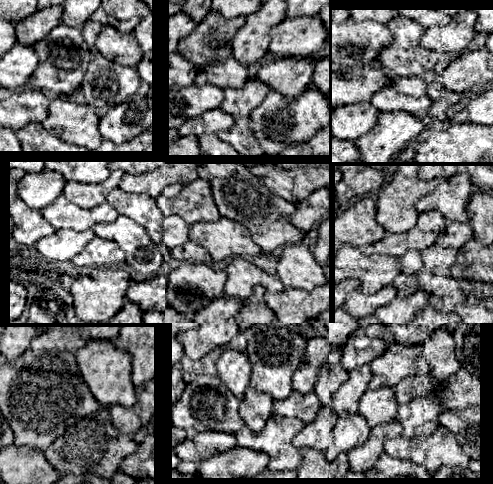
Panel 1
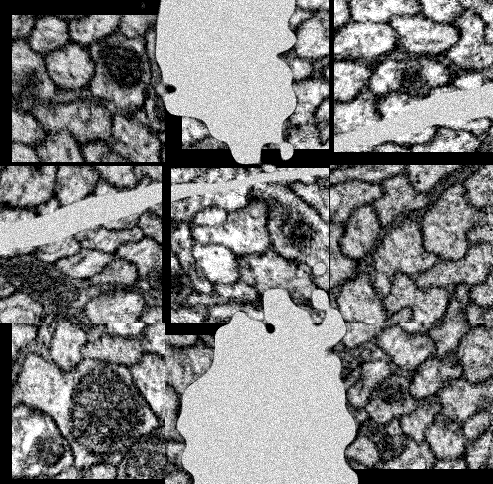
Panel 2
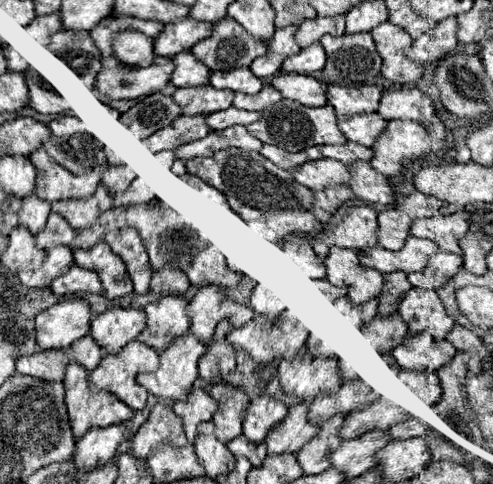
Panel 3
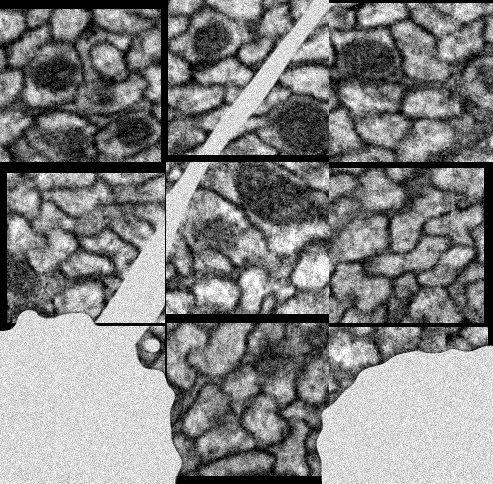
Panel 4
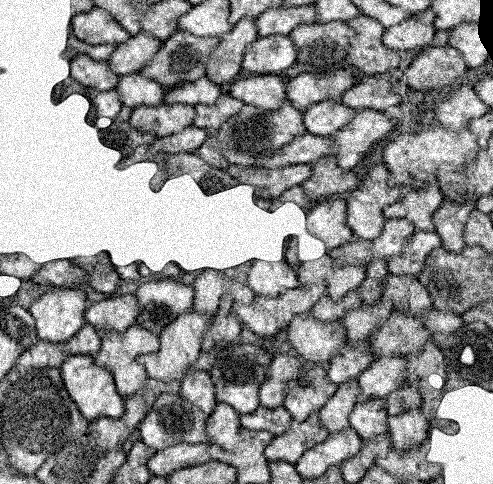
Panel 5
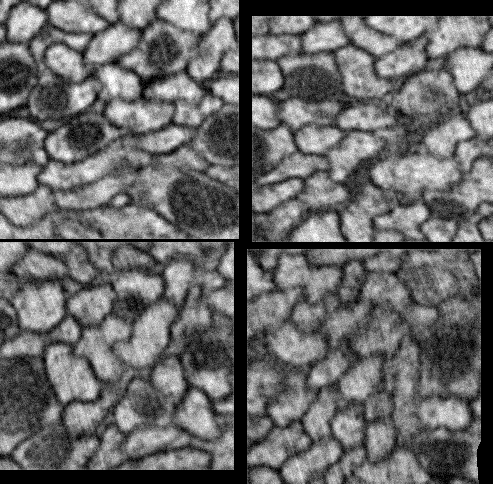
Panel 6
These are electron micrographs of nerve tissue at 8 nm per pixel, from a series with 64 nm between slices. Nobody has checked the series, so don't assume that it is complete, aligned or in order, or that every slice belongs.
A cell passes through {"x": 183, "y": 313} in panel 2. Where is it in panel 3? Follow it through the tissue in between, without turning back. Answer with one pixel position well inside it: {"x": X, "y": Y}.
{"x": 112, "y": 332}

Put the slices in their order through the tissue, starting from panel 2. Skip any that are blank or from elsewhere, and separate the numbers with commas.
2, 1, 5, 6, 4, 3

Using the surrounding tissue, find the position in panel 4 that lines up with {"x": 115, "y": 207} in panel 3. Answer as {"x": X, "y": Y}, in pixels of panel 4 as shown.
{"x": 122, "y": 204}

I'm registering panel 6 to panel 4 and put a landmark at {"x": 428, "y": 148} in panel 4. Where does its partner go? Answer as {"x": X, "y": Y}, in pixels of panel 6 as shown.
{"x": 359, "y": 155}

